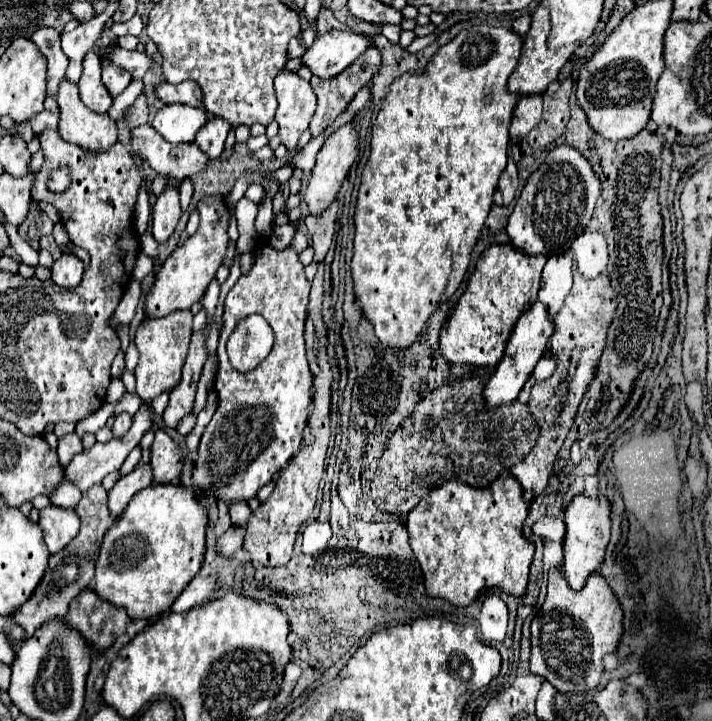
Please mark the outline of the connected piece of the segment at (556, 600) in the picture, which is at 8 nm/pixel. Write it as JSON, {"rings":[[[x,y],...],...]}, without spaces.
{"rings":[[[552,568],[548,572],[548,594],[546,594],[546,602],[542,604],[542,612],[538,612],[534,616],[534,620],[532,620],[530,670],[534,674],[542,676],[544,680],[548,680],[562,694],[594,690],[600,684],[600,678],[604,674],[604,656],[616,652],[618,646],[620,646],[622,620],[624,620],[622,606],[620,606],[618,598],[614,596],[612,588],[608,586],[608,582],[602,576],[592,574],[588,578],[586,586],[580,592],[574,592],[568,586],[562,570],[560,568]]]}

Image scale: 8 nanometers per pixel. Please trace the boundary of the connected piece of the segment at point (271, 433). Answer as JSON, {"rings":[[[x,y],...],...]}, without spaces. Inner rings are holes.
{"rings":[[[260,242],[254,254],[256,254],[256,262],[252,270],[240,276],[240,280],[234,284],[234,288],[228,292],[224,300],[222,332],[220,332],[220,344],[218,344],[218,370],[216,370],[216,380],[214,380],[214,388],[218,392],[218,408],[202,436],[196,466],[194,466],[194,476],[192,476],[192,484],[196,488],[208,494],[214,494],[216,498],[224,498],[228,504],[254,498],[256,492],[272,480],[272,474],[278,472],[298,452],[300,442],[302,442],[302,430],[308,422],[308,406],[312,402],[314,378],[310,372],[308,356],[306,356],[306,342],[300,342],[300,334],[304,332],[310,282],[304,276],[300,254],[294,248],[276,252],[266,242]],[[250,314],[260,314],[268,320],[274,332],[274,345],[270,356],[262,362],[262,368],[242,374],[234,370],[228,362],[226,340],[230,332],[236,328],[236,324]]]}

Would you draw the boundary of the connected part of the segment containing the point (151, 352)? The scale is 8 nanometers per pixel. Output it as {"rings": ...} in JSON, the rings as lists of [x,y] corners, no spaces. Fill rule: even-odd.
{"rings":[[[178,310],[164,318],[146,318],[136,330],[136,346],[140,352],[140,362],[134,370],[136,394],[144,402],[152,402],[158,394],[172,390],[182,376],[182,366],[186,362],[188,344],[192,336],[192,312]]]}

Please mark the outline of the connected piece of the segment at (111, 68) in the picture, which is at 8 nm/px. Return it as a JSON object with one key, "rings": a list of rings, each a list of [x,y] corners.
{"rings":[[[102,58],[102,82],[112,96],[118,96],[130,84],[130,80],[132,80],[130,72],[118,68],[108,58]]]}

